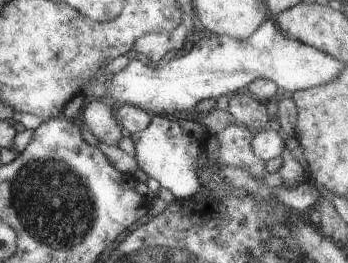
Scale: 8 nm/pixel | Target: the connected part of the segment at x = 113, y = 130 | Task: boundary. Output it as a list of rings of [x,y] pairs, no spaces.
[[[108,99],[91,101],[83,109],[81,119],[83,119],[83,127],[91,131],[99,142],[111,145],[111,147],[119,147],[123,133],[121,133],[119,123],[113,117],[113,109]]]

